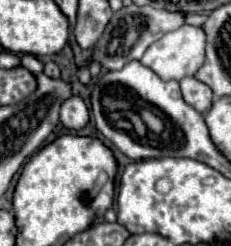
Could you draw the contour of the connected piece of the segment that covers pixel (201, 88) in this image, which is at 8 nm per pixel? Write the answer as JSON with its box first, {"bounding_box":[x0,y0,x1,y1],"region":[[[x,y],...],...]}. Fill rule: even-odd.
{"bounding_box":[181,77,213,113],"region":[[[183,77],[181,81],[181,93],[183,93],[183,99],[195,107],[199,113],[205,113],[211,103],[213,103],[213,93],[207,85],[203,85],[201,81],[197,81],[195,77]]]}

